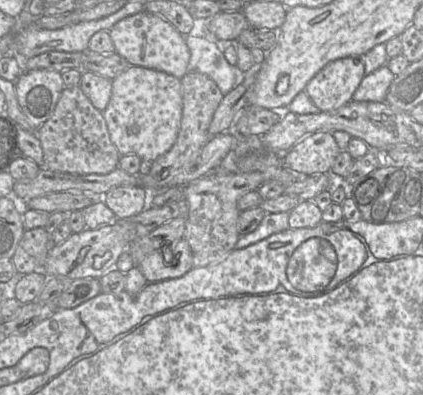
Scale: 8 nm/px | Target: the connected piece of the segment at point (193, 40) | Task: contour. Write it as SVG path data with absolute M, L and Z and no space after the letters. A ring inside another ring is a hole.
M210 35L185 36L190 51L188 72L200 72L209 76L223 95L243 82L243 72L232 66L224 56L224 45Z

